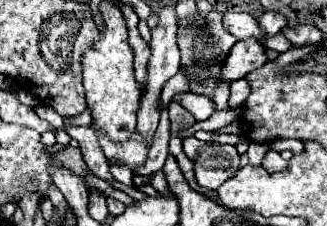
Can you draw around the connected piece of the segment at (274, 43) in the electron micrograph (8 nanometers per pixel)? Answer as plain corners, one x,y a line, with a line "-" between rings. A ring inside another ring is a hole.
282,32
265,41
266,49
274,50
279,54
286,52
291,46
292,44
286,39

